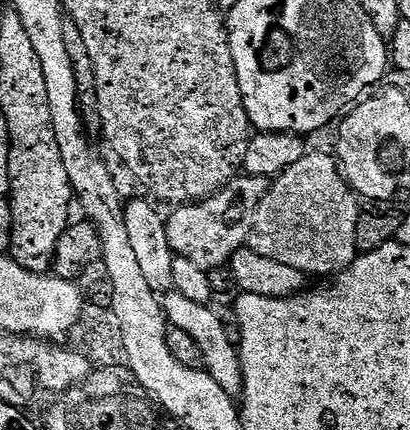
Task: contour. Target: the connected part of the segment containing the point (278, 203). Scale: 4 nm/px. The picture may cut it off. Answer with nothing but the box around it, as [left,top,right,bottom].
[249,150,360,277]

